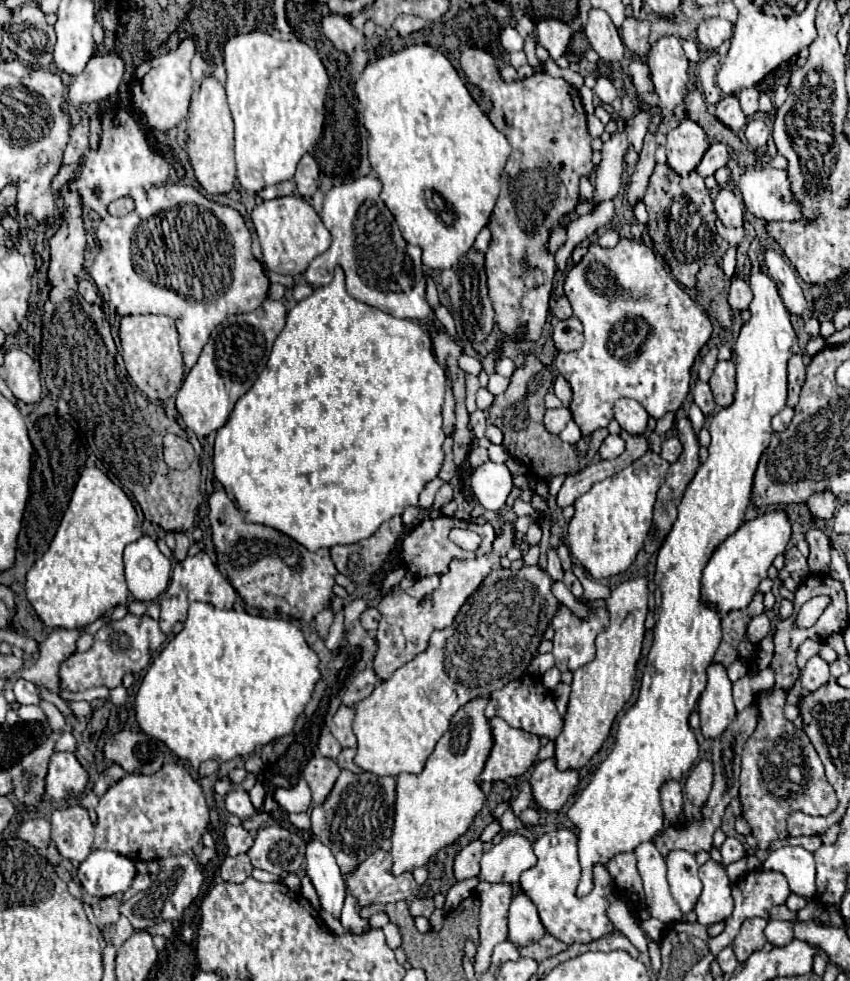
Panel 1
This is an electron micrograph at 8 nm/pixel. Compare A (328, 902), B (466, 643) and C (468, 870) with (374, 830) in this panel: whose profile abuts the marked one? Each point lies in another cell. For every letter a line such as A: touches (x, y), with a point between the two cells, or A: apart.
A: touches (331, 851)
B: touches (378, 775)
C: apart

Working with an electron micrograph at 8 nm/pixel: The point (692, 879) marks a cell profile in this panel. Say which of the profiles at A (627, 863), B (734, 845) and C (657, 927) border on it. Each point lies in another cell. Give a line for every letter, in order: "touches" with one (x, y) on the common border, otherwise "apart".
A: apart
B: apart
C: apart

